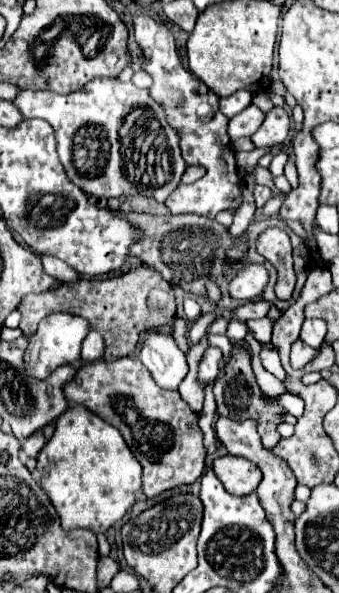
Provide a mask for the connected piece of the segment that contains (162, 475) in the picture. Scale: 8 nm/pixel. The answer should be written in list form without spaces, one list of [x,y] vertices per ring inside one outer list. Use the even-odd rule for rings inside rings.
[[[128,355],[112,363],[104,359],[86,363],[78,369],[76,377],[64,385],[64,395],[70,403],[84,405],[122,433],[144,469],[142,491],[148,499],[180,485],[192,485],[202,477],[206,449],[198,427],[198,415],[178,391],[164,391],[158,387],[138,357]]]

